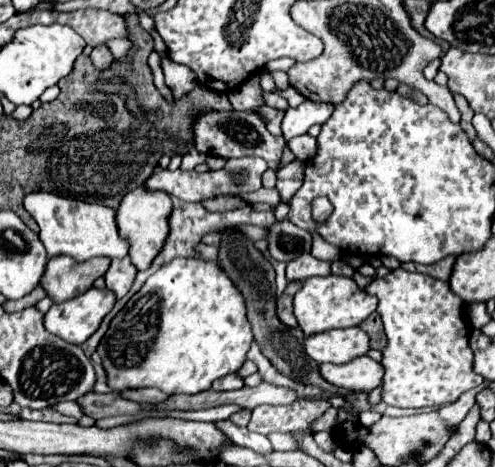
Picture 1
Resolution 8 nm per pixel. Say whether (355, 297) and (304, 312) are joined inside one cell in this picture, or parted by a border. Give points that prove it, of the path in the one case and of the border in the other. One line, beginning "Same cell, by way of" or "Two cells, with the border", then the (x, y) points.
Same cell, by way of (333, 310), (325, 312), (313, 318)

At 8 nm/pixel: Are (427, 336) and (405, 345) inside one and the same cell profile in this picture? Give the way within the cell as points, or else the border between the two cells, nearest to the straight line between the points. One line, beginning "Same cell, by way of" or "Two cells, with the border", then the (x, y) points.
Same cell, by way of (408, 340)

